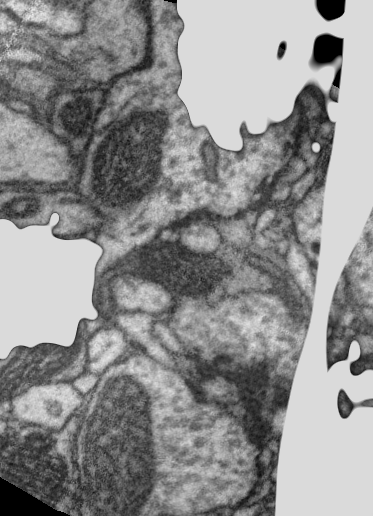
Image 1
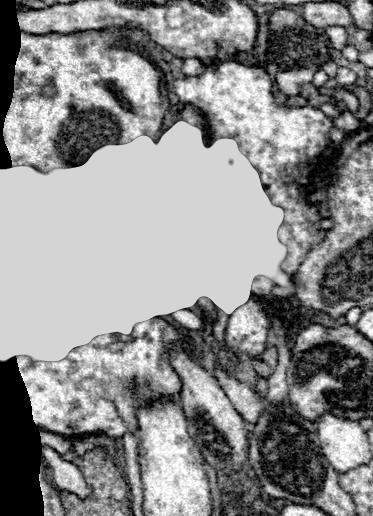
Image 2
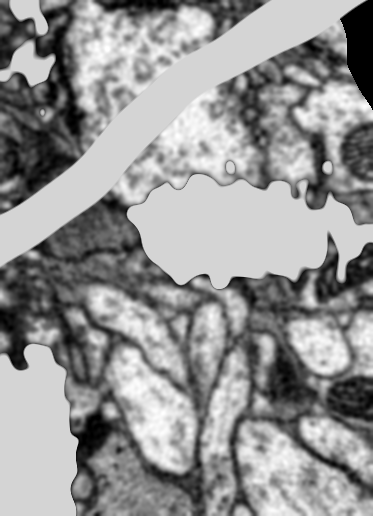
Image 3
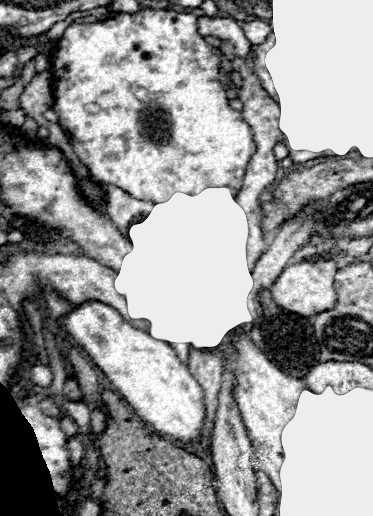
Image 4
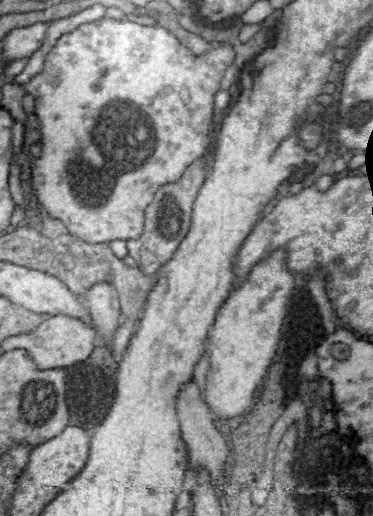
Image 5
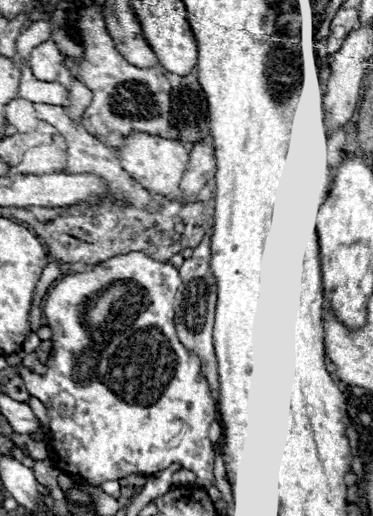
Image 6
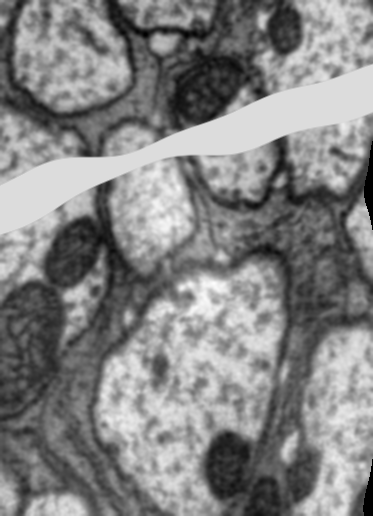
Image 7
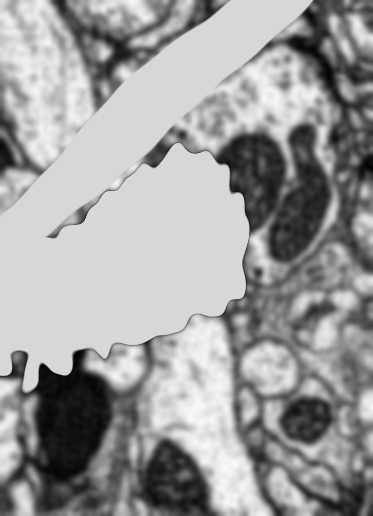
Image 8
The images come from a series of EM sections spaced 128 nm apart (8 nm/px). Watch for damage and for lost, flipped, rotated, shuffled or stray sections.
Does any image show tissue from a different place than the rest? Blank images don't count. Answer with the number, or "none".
7

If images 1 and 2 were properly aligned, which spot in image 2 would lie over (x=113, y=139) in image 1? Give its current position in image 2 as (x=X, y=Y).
(x=128, y=409)

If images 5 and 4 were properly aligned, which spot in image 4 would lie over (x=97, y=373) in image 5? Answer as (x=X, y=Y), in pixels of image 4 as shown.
(x=275, y=326)

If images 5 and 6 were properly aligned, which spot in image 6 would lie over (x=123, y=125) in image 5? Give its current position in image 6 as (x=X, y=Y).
(x=139, y=375)

